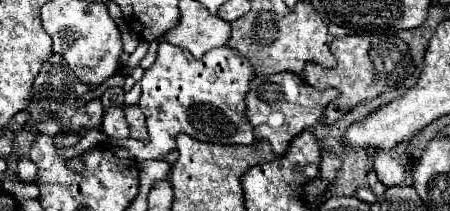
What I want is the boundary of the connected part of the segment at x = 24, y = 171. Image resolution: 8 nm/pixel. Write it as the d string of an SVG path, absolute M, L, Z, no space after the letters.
M24 158L24 160L20 160L20 162L18 162L18 176L20 176L22 180L36 178L36 172L38 172L38 168L36 168L36 164L34 164L32 160Z

